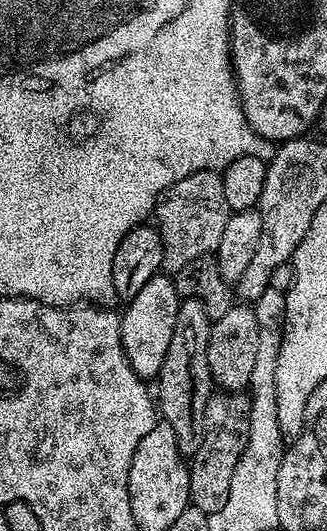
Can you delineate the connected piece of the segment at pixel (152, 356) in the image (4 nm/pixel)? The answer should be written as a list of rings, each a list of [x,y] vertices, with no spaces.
[[[158,274],[134,294],[134,298],[123,305],[120,329],[122,344],[131,368],[143,380],[155,379],[165,361],[169,350],[171,335],[174,334],[174,323],[178,318],[178,306],[182,297],[176,289],[175,279],[168,274]]]

